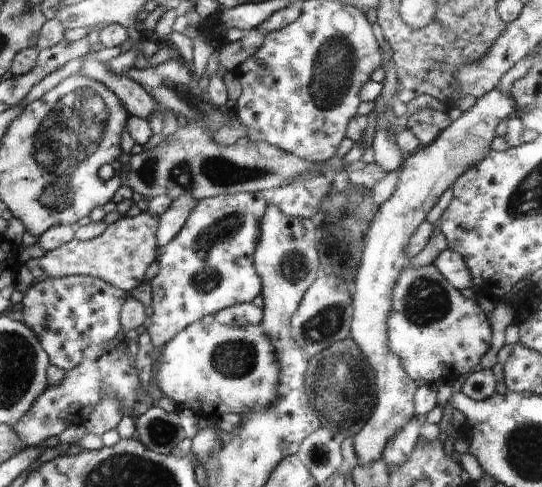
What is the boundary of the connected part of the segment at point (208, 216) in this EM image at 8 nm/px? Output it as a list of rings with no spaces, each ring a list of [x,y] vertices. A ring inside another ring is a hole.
[[[237,193],[236,195],[219,195],[199,200],[193,207],[191,215],[177,236],[165,245],[163,254],[158,257],[159,273],[151,280],[151,315],[152,324],[147,329],[151,337],[152,373],[157,371],[157,357],[179,331],[193,323],[201,322],[206,315],[215,315],[239,303],[253,302],[261,294],[261,281],[253,257],[261,235],[261,219],[267,211],[269,203],[263,193]]]

